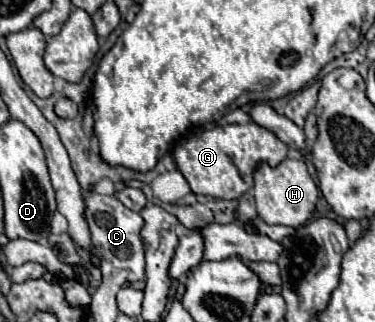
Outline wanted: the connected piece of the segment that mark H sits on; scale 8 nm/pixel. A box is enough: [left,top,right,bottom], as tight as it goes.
[254,158,318,226]

